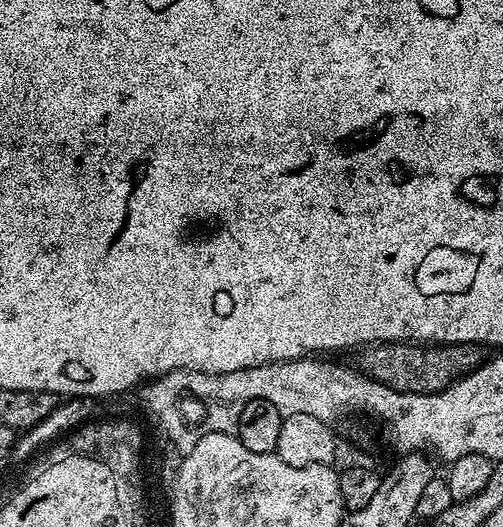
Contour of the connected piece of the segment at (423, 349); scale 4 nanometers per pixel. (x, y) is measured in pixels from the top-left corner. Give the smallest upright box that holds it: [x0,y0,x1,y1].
[355,342,486,394]

